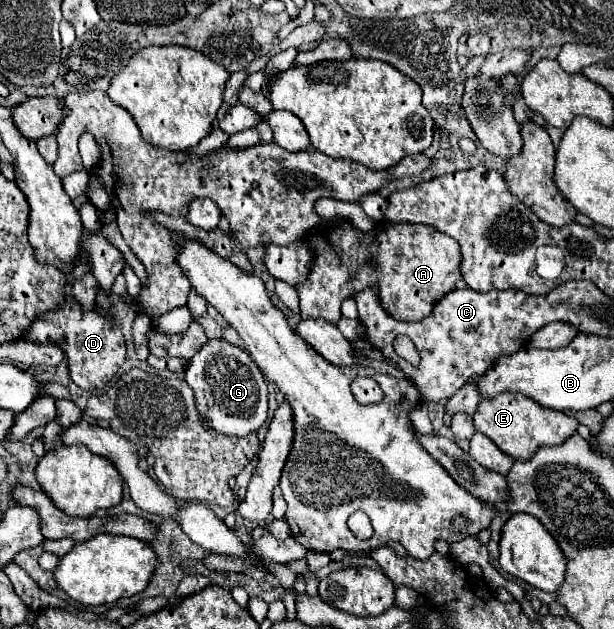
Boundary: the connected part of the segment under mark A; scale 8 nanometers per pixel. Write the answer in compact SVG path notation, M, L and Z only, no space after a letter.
M343 221L341 225L337 225L333 229L319 225L319 227L311 229L305 237L313 249L313 267L311 267L309 279L297 287L303 319L321 317L335 325L341 317L341 309L339 309L341 301L345 297L353 297L367 285L375 285L375 287L379 287L381 303L395 319L421 321L423 317L427 317L431 313L431 309L439 301L439 297L449 293L451 289L455 289L455 281L461 279L461 273L459 273L461 251L459 251L457 241L433 227L427 227L427 225L403 223L403 225L387 225L385 227L385 225L377 223L377 227L373 231L363 233L363 231L355 229L349 221Z

